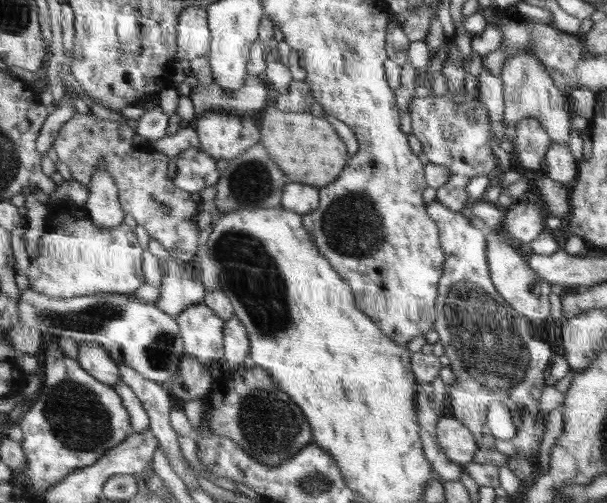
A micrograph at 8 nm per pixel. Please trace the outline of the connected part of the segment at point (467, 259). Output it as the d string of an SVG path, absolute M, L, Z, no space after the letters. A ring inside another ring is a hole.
M438 200L427 204L427 214L436 222L439 240L445 260L443 274L438 284L436 298L435 324L433 330L438 333L440 343L444 346L445 355L451 361L449 367L456 374L456 382L447 384L450 413L461 421L474 436L478 448L490 448L506 456L529 458L537 453L546 429L546 420L539 408L544 382L552 359L552 349L544 340L534 338L532 323L526 316L512 309L496 291L488 269L486 257L486 238L482 230L477 229L469 217L455 212L442 205ZM500 402L508 406L508 411L515 421L516 435L508 441L495 438L487 426L487 408Z

